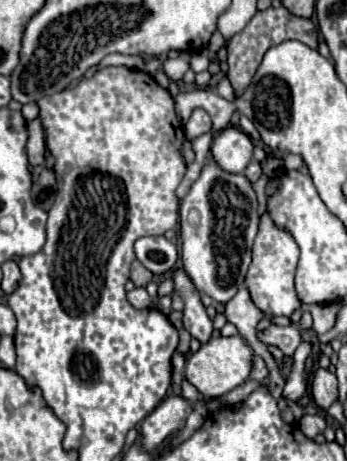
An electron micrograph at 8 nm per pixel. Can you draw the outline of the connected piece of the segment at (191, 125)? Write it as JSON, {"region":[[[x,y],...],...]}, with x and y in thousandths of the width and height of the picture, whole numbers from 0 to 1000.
{"region":[[[559,236],[542,267],[530,271],[530,284],[536,284],[536,297],[576,297],[588,289],[599,289],[611,280],[611,258],[605,249],[588,241],[588,236]]]}

